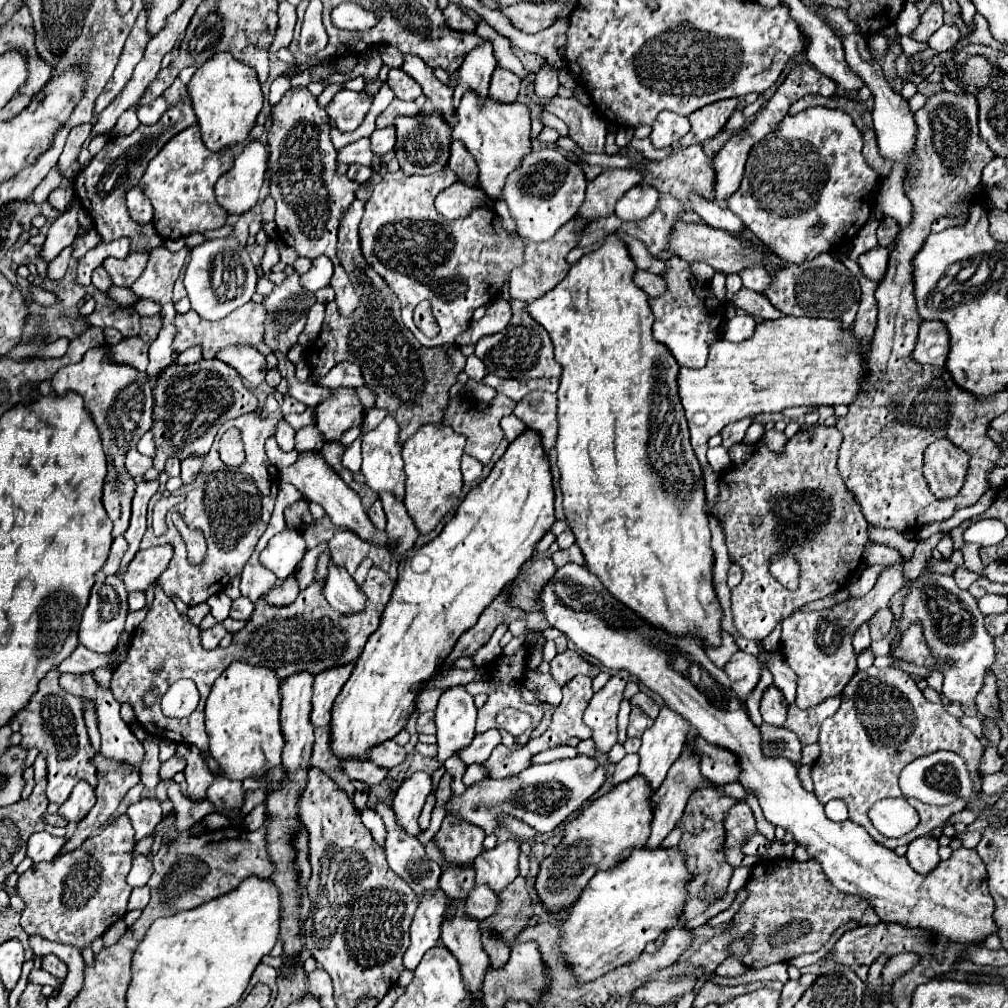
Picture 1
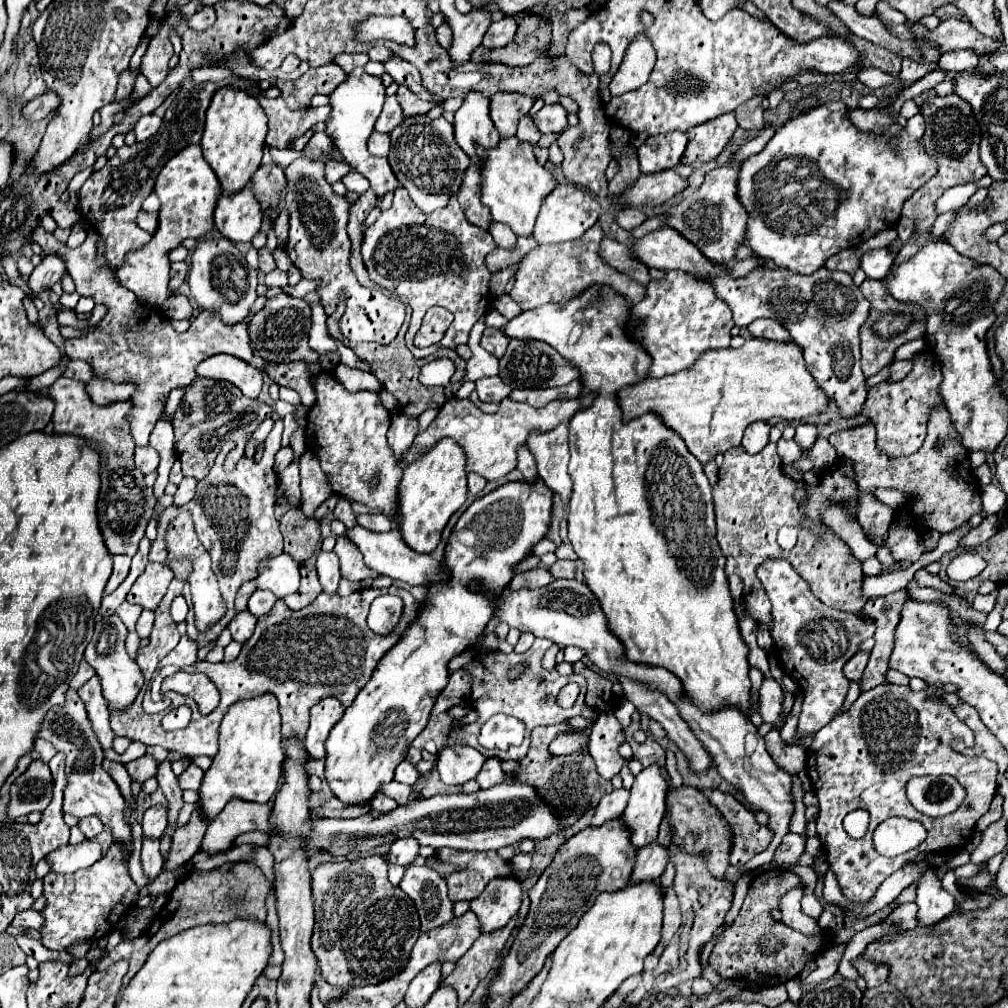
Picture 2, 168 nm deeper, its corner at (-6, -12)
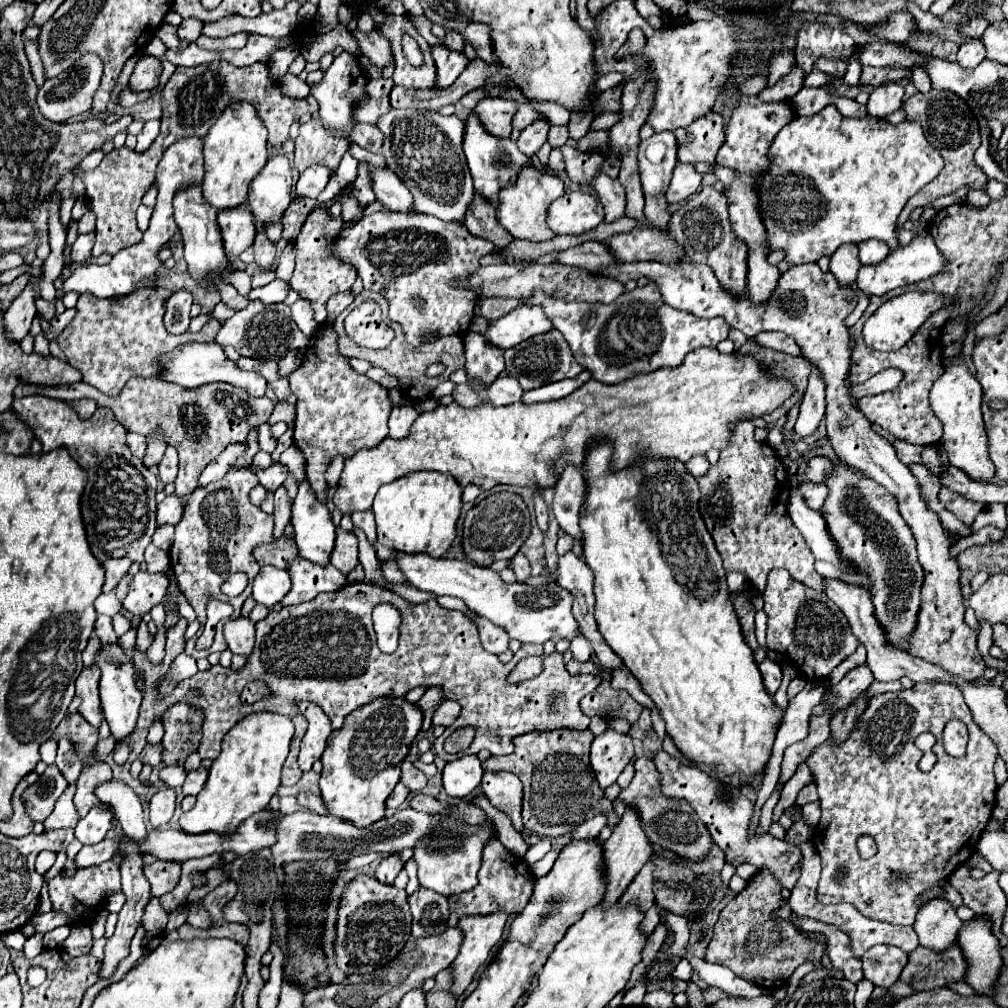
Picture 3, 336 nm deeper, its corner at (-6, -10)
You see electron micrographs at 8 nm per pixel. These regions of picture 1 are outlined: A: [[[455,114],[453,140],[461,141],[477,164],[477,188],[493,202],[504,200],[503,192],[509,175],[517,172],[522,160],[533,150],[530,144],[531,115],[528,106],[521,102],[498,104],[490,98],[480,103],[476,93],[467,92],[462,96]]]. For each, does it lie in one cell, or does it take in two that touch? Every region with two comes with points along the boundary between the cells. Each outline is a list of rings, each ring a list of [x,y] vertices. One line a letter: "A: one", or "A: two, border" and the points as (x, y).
A: one

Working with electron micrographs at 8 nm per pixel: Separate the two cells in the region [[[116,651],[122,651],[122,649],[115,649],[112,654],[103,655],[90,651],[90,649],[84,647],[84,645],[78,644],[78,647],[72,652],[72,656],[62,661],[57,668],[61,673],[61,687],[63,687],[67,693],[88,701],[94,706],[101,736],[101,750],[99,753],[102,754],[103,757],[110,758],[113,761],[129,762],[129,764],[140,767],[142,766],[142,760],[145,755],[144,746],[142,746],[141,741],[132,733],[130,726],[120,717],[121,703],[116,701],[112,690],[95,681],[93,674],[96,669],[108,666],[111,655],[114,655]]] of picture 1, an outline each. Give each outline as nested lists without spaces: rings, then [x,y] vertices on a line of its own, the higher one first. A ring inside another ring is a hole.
[[[78,644],[78,647],[76,647],[74,652],[72,652],[72,656],[65,659],[65,661],[62,661],[57,668],[61,674],[82,674],[94,672],[100,667],[108,666],[111,655],[114,655],[116,651],[122,651],[122,649],[115,649],[112,654],[103,655],[94,651],[90,651],[90,649],[84,647],[84,645]]]
[[[93,672],[82,674],[61,674],[61,687],[72,695],[88,701],[94,706],[96,711],[96,718],[98,729],[101,736],[101,750],[100,754],[103,757],[112,759],[113,761],[129,762],[135,766],[142,766],[145,750],[140,740],[132,733],[130,726],[120,717],[121,703],[116,701],[112,690],[106,686],[100,685],[95,681]]]

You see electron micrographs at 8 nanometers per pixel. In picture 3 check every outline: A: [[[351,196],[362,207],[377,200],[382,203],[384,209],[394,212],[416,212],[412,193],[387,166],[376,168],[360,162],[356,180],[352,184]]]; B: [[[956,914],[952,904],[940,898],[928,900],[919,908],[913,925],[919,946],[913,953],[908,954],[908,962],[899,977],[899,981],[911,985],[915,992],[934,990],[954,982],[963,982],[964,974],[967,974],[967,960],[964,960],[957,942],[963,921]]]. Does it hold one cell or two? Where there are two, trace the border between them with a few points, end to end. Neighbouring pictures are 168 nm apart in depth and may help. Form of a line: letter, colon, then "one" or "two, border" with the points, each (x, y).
A: two, border (369, 165), (372, 190), (377, 199)
B: two, border (956, 942), (943, 951), (934, 951), (930, 948), (919, 946)

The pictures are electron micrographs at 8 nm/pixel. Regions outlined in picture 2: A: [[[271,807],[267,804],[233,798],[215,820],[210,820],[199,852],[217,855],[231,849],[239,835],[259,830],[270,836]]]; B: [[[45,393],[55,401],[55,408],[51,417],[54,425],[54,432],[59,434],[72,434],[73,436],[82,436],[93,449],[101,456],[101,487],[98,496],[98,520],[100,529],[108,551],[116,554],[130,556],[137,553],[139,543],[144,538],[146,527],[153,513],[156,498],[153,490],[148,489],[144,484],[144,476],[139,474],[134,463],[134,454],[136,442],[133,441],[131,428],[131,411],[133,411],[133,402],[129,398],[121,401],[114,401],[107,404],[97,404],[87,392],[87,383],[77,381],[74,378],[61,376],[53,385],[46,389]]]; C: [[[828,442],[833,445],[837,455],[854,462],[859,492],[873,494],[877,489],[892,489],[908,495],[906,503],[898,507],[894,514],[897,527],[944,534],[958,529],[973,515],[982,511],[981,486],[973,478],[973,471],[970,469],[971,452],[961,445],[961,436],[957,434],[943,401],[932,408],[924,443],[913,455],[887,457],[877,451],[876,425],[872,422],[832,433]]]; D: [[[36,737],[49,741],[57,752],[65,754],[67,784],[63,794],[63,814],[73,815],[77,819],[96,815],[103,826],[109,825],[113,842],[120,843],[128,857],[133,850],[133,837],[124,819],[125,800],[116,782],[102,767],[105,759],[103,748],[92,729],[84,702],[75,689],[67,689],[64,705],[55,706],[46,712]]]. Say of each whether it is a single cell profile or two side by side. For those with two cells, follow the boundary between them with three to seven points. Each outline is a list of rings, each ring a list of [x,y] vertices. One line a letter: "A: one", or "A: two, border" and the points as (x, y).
A: one
B: one
C: one
D: one

